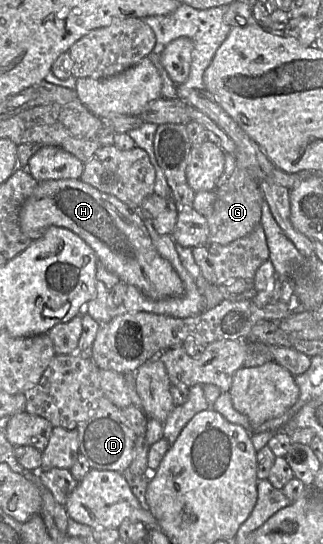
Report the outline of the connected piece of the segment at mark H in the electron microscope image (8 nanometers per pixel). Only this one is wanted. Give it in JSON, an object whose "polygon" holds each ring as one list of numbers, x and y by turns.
{"polygon":[[59,179,39,181,23,203,19,213,21,232,32,241,43,236,50,226,69,229,81,237,95,252,97,259,109,271,116,274,120,281,137,287,144,295,158,300,181,296,185,286,168,260,163,258,154,247,144,226,138,208,131,208,117,197,103,193,80,179]]}

